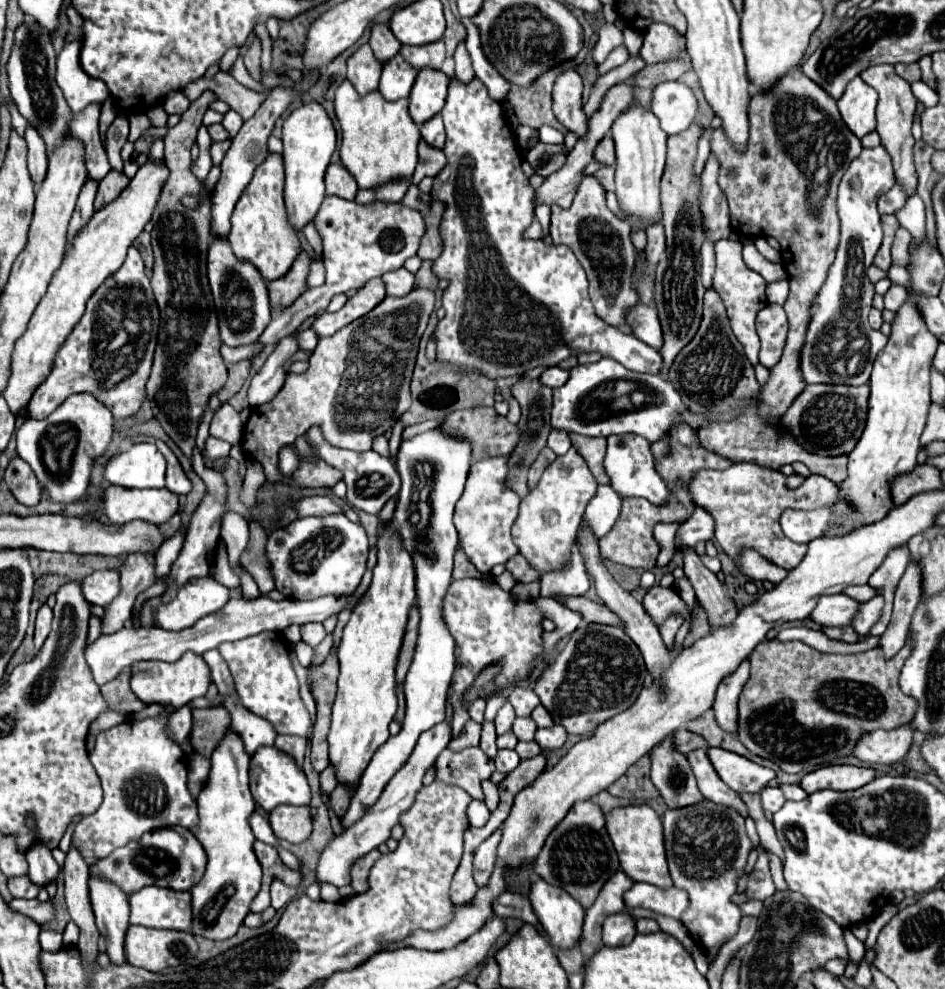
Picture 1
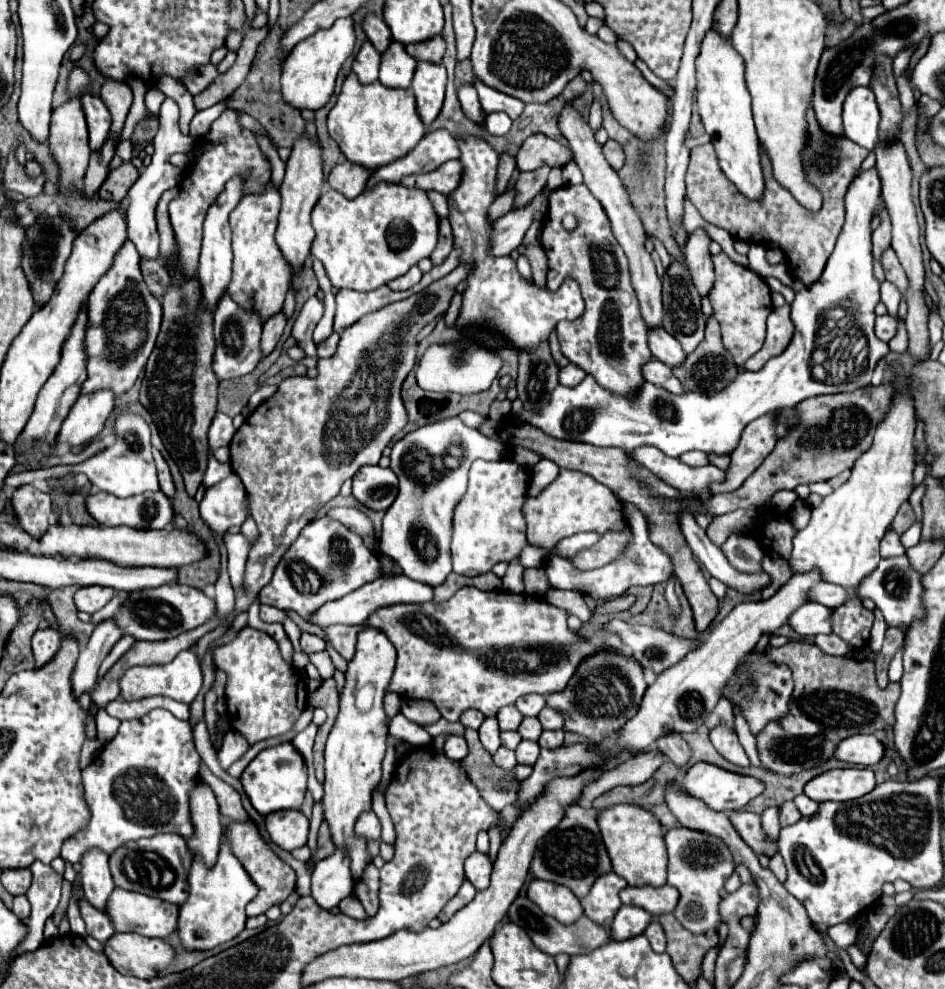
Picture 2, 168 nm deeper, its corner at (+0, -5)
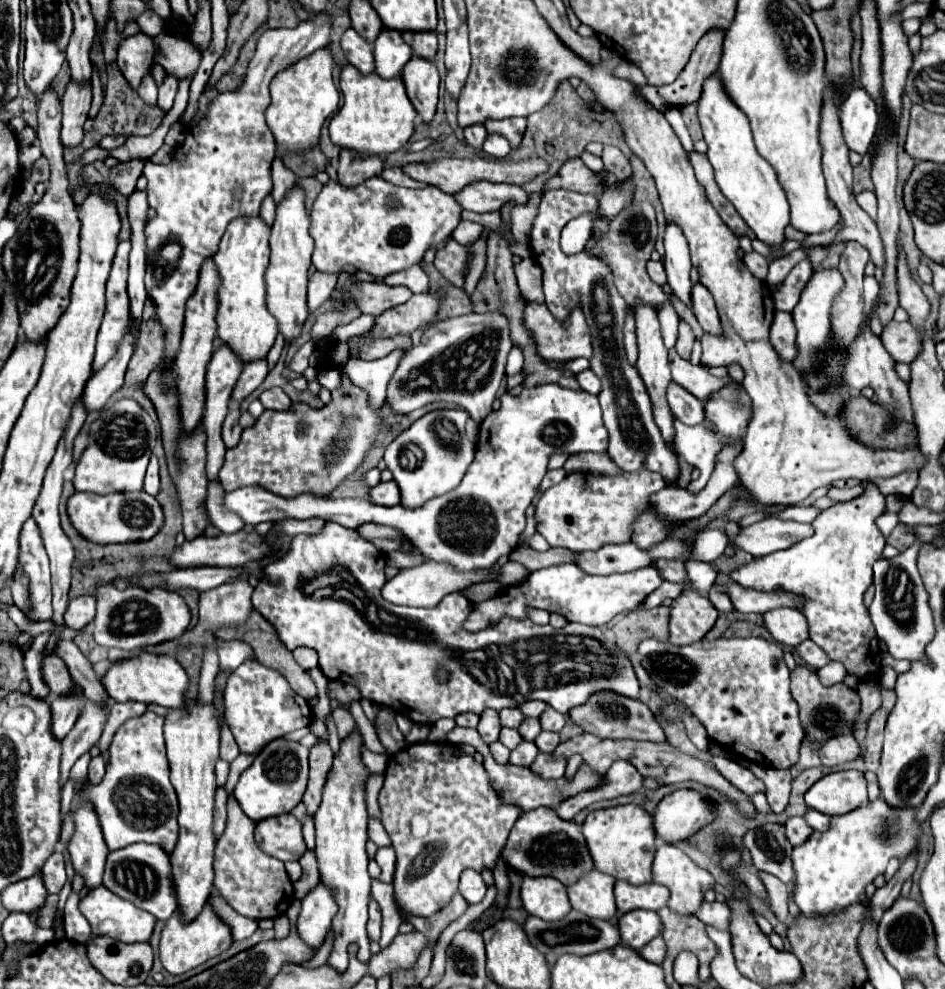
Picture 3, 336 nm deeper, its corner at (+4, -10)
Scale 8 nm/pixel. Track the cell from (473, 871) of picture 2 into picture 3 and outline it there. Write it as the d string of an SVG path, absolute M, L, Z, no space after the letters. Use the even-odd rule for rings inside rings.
M465 870L461 874L459 892L465 896L465 900L469 904L479 904L483 900L483 896L485 896L485 890L487 890L487 886L485 886L485 882L483 882L483 878L481 878L479 872Z

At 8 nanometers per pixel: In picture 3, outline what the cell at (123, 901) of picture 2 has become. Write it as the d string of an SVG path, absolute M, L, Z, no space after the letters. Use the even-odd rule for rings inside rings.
M103 886L89 892L79 902L79 910L91 924L91 930L95 936L111 936L119 942L149 942L155 922L157 922L157 918L151 916L147 910L135 908L135 904L131 904L129 900L121 900L121 896L115 896L111 890Z

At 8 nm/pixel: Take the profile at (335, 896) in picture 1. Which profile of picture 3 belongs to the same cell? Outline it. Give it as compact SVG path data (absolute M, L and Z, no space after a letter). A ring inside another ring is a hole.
M332 928L329 930L326 941L324 941L323 945L320 947L319 951L311 960L308 962L303 963L302 965L307 968L316 968L326 964L328 957L331 953L332 946L334 941L334 932Z

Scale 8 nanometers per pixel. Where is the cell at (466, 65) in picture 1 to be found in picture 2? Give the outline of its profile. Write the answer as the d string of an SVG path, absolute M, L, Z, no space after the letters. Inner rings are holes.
M463 85L463 87L459 87L457 93L459 93L459 101L461 101L461 109L463 109L465 117L471 119L475 125L481 125L485 119L483 119L483 109L481 109L475 87L473 85Z

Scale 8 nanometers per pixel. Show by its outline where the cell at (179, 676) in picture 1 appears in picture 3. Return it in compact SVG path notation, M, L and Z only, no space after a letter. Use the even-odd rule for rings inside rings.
M141 652L135 658L125 658L117 662L113 668L107 670L103 676L103 686L107 684L107 694L115 698L117 702L145 702L145 704L159 704L167 708L181 708L185 704L185 694L189 688L189 676L185 668L177 662L175 656L167 654L153 654L153 652Z

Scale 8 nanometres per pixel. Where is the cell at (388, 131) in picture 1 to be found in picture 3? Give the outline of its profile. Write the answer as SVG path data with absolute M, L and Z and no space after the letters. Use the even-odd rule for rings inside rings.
M351 64L341 72L343 106L329 122L331 142L361 156L383 156L401 150L415 132L417 112L405 94L403 80L383 80L377 74L363 76Z

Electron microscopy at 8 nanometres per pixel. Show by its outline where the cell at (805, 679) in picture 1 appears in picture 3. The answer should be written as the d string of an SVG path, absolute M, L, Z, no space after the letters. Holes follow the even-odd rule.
M795 666L795 670L791 670L791 682L793 682L793 698L799 704L801 726L809 740L825 742L831 736L853 734L853 726L861 708L857 690L849 688L845 682L839 682L835 686L823 686L817 672L809 670L807 666Z

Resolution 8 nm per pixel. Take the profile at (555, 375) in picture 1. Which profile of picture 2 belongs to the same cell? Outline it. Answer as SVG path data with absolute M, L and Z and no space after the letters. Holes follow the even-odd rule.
M569 363L569 365L565 365L565 367L561 369L561 373L559 373L559 383L561 383L561 385L567 385L567 387L575 387L579 381L585 379L585 375L587 375L587 373L585 373L581 367Z

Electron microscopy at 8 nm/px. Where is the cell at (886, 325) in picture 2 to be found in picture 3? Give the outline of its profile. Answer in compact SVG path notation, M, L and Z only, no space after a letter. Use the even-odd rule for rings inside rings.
M891 320L881 332L881 342L885 350L897 360L909 364L921 350L921 336L909 322Z

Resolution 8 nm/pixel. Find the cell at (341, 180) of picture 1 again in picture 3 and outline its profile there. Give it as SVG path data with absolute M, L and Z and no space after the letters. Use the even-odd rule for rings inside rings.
M341 150L337 164L339 184L345 188L355 188L363 180L369 180L383 170L383 160L379 156L357 156L351 150Z

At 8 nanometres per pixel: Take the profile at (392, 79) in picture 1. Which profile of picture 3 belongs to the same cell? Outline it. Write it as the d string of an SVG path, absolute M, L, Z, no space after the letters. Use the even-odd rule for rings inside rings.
M383 28L373 44L375 72L381 78L401 78L405 64L411 60L411 48L405 44L399 32Z

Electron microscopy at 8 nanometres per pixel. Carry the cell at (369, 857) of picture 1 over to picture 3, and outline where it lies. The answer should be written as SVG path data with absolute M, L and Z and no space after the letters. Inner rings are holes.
M375 900L369 902L369 922L367 922L367 932L371 940L379 940L381 936L381 908Z

